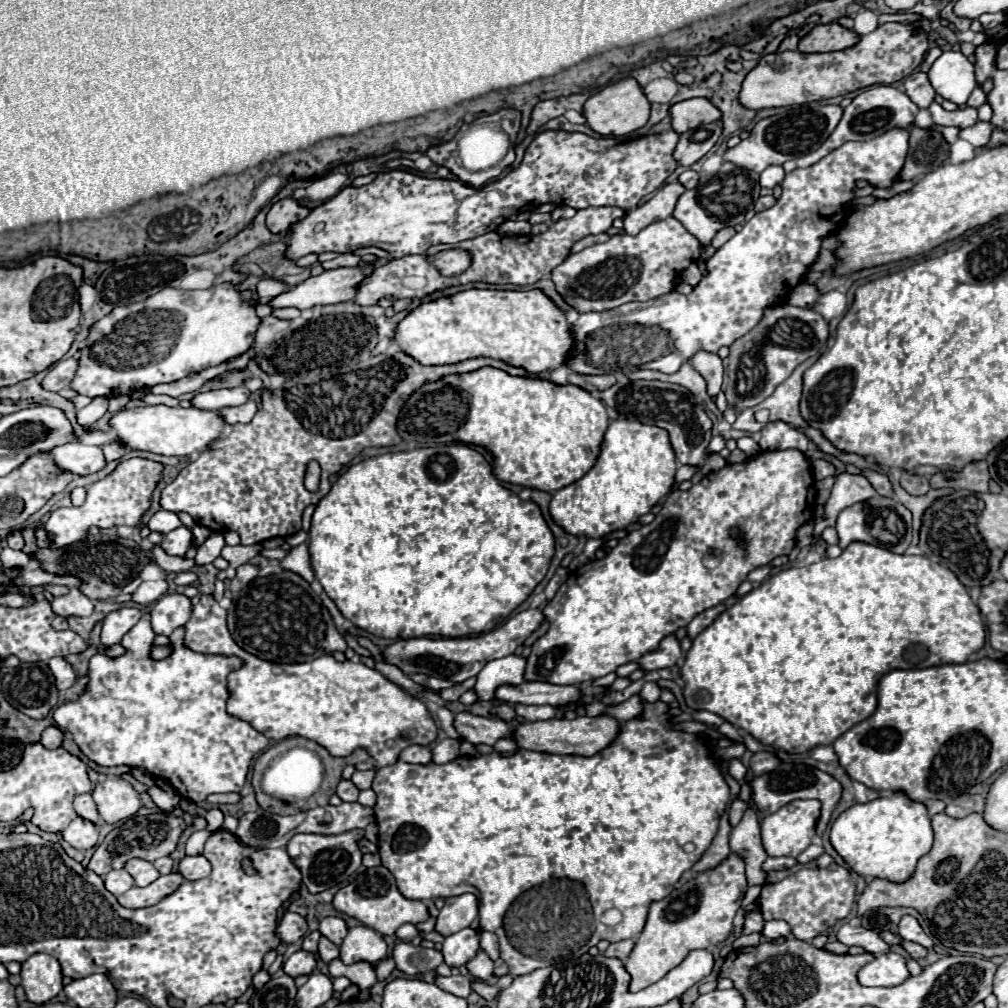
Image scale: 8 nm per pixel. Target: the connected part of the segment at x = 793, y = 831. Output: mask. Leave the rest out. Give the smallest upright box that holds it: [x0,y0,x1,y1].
[760,800,820,858]

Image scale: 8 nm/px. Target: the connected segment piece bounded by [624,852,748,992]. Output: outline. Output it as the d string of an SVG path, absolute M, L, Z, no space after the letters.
M730 852L730 856L716 868L700 872L690 882L676 886L666 898L652 902L646 926L636 938L632 954L624 962L626 972L632 976L628 986L630 992L644 990L646 986L664 978L688 956L690 950L716 946L730 936L734 916L740 910L744 892L748 888L744 866L744 858L736 852Z

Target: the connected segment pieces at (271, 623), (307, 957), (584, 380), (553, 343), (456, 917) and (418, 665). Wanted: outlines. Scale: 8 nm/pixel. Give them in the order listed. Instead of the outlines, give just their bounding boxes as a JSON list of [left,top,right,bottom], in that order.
[[228,570,348,664],[284,950,316,978],[568,372,616,394],[396,290,574,374],[434,894,478,936],[384,608,546,682]]

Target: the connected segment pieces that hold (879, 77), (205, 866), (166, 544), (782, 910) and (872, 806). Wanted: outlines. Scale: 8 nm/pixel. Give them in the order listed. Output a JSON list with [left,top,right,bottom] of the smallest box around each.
[[740,24,928,110],[178,856,210,880],[162,526,192,556],[760,864,856,942],[830,792,932,882]]

